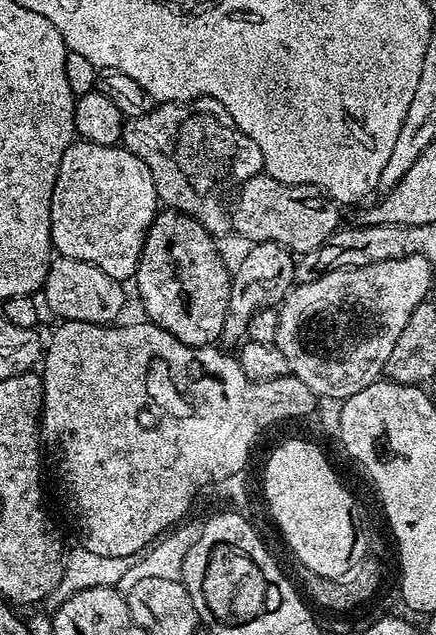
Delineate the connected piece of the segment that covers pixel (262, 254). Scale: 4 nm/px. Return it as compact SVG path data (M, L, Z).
M255 243L248 249L250 251L242 257L241 264L231 271L227 317L223 321L223 333L219 340L220 346L225 349L236 348L248 336L255 313L284 303L285 296L295 286L297 259L293 252L278 243Z

